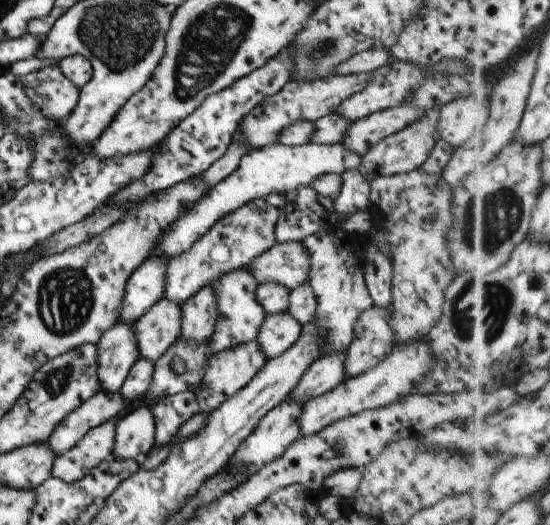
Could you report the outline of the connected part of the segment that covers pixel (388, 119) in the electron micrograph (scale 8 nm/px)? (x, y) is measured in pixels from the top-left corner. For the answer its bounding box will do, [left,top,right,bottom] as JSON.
[342,103,426,158]

